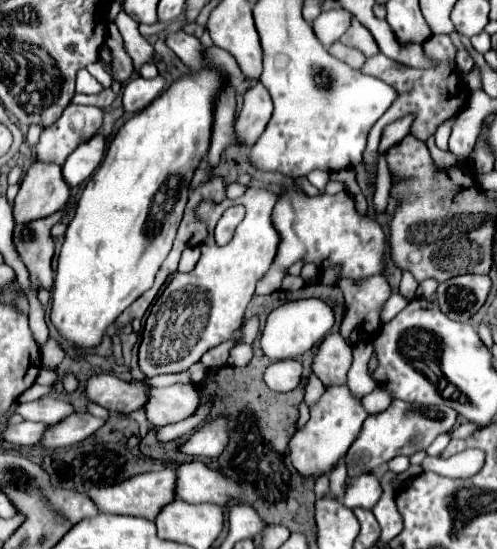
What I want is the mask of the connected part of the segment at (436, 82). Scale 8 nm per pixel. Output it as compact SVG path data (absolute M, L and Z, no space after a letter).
M436 34L436 36L430 36L424 44L424 52L436 60L436 66L430 68L430 70L416 70L416 68L408 68L400 62L394 62L392 58L386 58L384 54L376 54L372 58L366 60L366 64L362 66L362 72L364 74L370 74L370 76L376 76L380 80L384 80L386 84L394 86L398 90L398 98L396 102L386 110L386 114L374 124L374 130L370 130L370 136L368 136L368 146L366 146L366 162L368 164L376 164L378 162L378 146L380 146L380 140L382 140L382 132L388 124L396 122L398 118L406 116L406 114L416 114L416 122L410 130L410 134L414 134L416 138L420 140L428 140L428 136L432 136L436 132L436 128L448 120L450 116L458 114L464 106L466 106L466 98L468 98L468 88L464 86L462 78L458 76L456 72L456 66L454 66L454 56L456 56L456 50L450 42L448 36L444 34Z

